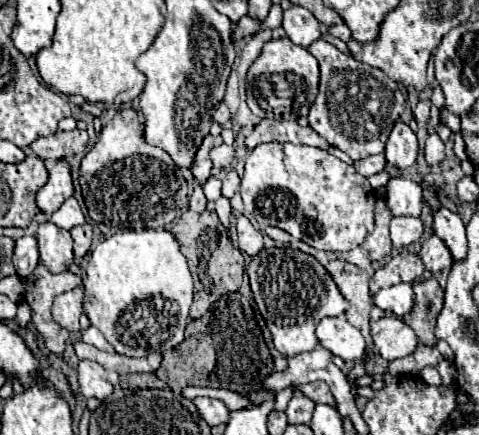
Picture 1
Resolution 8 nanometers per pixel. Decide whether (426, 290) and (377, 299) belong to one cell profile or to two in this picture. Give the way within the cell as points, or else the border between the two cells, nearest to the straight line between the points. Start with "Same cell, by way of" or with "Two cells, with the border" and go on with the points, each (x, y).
Two cells, with the border (403, 319), (403, 317), (412, 309), (412, 306), (414, 305), (415, 294), (412, 290), (412, 283)

